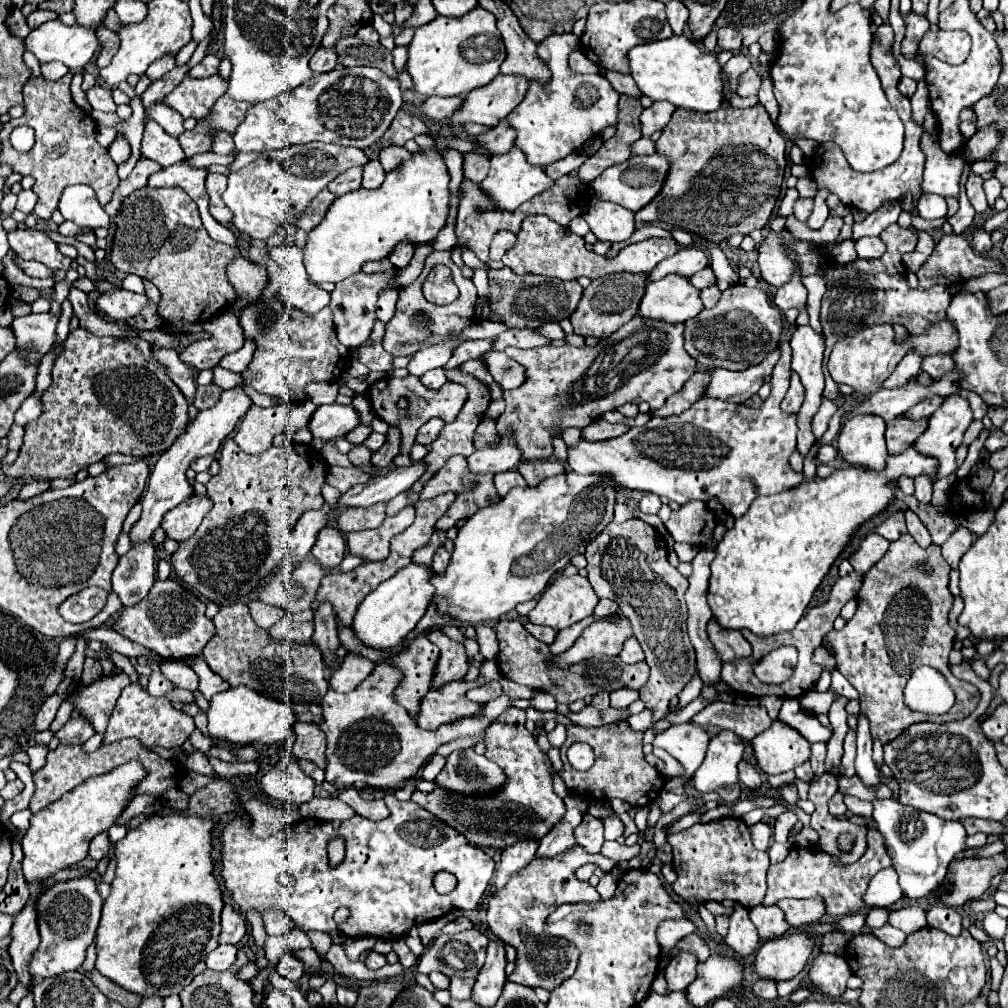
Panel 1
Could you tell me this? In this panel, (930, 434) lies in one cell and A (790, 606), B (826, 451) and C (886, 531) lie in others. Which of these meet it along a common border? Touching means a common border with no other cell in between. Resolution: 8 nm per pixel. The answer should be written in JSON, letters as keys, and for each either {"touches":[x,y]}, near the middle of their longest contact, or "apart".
{"A":{"touches":[927,456]},"B":"apart","C":"apart"}

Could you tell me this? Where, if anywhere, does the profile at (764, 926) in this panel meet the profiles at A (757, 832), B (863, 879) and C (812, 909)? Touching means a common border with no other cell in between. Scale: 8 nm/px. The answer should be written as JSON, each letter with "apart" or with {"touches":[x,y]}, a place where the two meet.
{"A":"apart","B":{"touches":[768,905]},"C":{"touches":[783,914]}}

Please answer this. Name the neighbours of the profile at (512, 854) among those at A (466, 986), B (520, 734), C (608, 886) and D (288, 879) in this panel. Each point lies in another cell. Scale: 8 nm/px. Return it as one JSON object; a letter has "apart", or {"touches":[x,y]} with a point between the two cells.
{"A":"apart","B":{"touches":[519,841]},"C":"apart","D":{"touches":[493,874]}}

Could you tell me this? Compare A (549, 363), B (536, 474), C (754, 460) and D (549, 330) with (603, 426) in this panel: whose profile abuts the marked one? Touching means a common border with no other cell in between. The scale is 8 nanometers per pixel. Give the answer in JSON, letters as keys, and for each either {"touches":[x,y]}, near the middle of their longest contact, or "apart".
{"A":{"touches":[592,422]},"B":"apart","C":{"touches":[606,438]},"D":"apart"}

